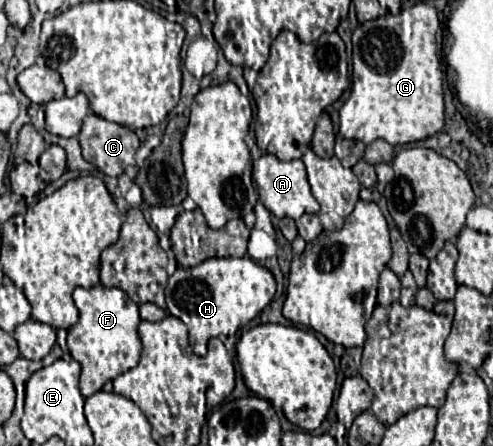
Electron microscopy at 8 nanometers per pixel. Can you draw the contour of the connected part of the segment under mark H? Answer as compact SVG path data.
M214 257L202 261L196 267L178 267L176 273L168 279L166 305L170 315L186 323L194 353L204 355L208 339L234 335L272 301L274 293L274 275L250 257Z

